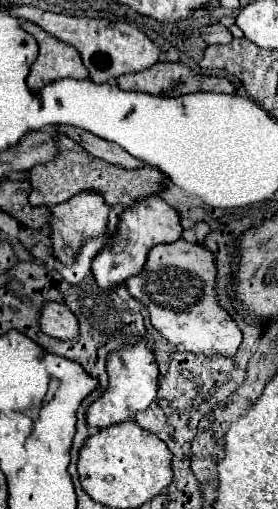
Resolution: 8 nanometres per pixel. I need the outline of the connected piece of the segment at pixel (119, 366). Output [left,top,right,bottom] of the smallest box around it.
[86,340,158,430]

